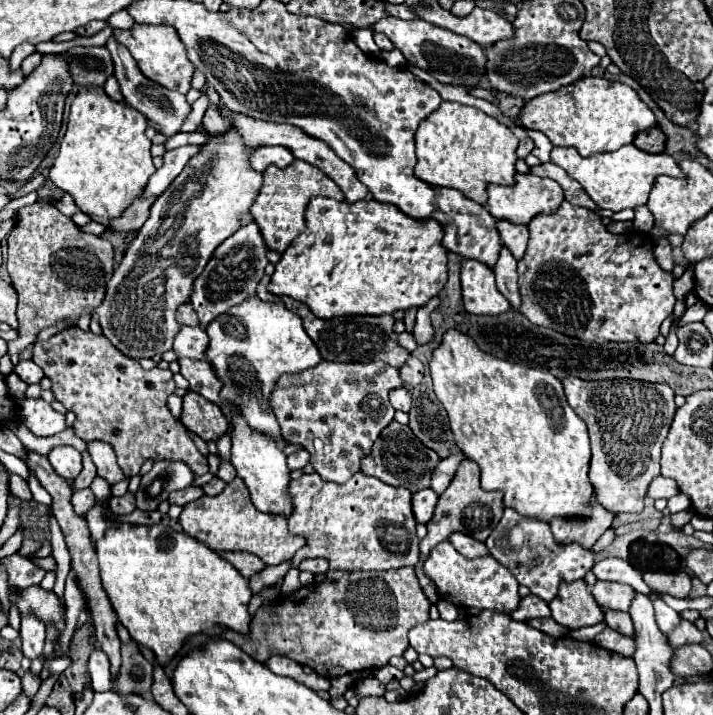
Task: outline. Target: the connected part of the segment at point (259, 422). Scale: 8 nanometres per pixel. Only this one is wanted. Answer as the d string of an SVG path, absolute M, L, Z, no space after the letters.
M251 295L251 299L245 299L245 303L239 303L237 307L231 307L229 313L213 319L205 331L211 339L207 361L223 381L221 397L237 405L251 427L261 429L265 435L281 441L279 423L269 407L269 395L275 381L283 373L305 371L321 361L321 355L305 333L301 319L285 309L283 303L261 301L257 295Z

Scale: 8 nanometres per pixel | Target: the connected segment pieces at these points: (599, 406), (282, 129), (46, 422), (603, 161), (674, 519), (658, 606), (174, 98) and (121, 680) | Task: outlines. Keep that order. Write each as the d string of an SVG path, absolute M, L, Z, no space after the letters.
M577 377L563 379L565 395L573 411L587 423L589 437L591 437L591 469L589 479L595 487L595 497L601 507L611 511L615 517L621 513L641 513L647 495L649 483L659 477L659 457L661 445L669 433L669 425L675 415L675 401L673 391L665 383L647 383L647 381L583 381Z
M219 103L217 109L219 109L219 115L221 115L223 119L227 119L229 125L241 135L245 147L249 147L249 149L257 149L257 147L265 147L265 145L281 145L281 147L287 147L287 149L293 153L295 159L307 161L307 163L315 165L317 169L325 171L325 175L329 175L329 179L339 185L339 189L343 191L347 203L355 203L355 201L367 199L369 191L367 191L365 185L361 185L361 181L355 177L353 169L351 169L347 163L343 163L343 161L341 161L325 143L321 143L319 139L313 139L313 137L309 137L307 133L303 133L301 129L291 127L291 125L285 125L285 123L273 123L273 121L253 119L253 117L247 117L247 115L241 115L241 113L235 113L235 111L229 111L229 109L225 107L225 103Z
M23 399L17 403L21 423L39 437L51 437L65 429L65 415L53 411L43 399Z
M625 145L613 153L597 153L591 157L581 157L573 149L553 147L551 157L555 165L563 167L575 181L583 185L583 189L589 193L589 197L597 203L599 209L609 209L613 213L623 211L627 207L633 209L639 205L647 205L649 191L653 189L653 183L657 181L659 175L685 177L679 163L671 155L645 153L645 151L639 151L635 145Z
M691 509L681 511L681 513L675 513L675 515L671 515L671 525L673 525L677 531L681 531L683 525L687 525L687 523L691 521L691 517L693 517L693 511L691 511Z
M655 599L655 601L653 601L653 607L655 607L657 627L661 627L661 631L663 631L665 635L671 633L671 631L679 625L679 621L681 621L679 613L673 611L669 605L665 605L661 599Z
M113 35L109 37L107 45L105 45L109 51L111 51L111 57L113 57L113 63L115 63L115 77L119 81L119 87L121 87L121 93L125 97L125 101L135 107L137 111L141 111L147 119L155 121L161 125L161 133L165 137L171 137L179 131L183 119L189 115L189 103L185 101L185 95L177 93L177 91L169 91L157 83L151 83L149 79L145 79L145 75L141 75L135 59L131 57L129 49L125 45L121 45L117 39L113 39Z
M131 639L121 645L121 673L113 679L113 691L119 695L145 695L153 683L153 665L141 655L139 645Z

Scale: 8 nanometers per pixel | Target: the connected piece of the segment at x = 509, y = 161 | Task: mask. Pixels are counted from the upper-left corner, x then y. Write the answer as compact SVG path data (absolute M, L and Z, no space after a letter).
M443 101L441 107L419 125L415 143L419 159L415 173L421 181L437 187L457 189L479 205L485 205L489 183L515 183L515 149L519 139L509 127L501 125L497 119L485 115L475 107Z

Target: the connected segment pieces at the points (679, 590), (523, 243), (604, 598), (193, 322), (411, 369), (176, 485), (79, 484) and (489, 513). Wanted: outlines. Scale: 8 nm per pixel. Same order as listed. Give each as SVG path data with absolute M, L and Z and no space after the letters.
M647 571L647 573L643 573L643 579L653 591L669 593L677 599L685 599L691 591L691 577L687 571L677 571L677 573Z
M497 221L497 229L499 229L499 235L501 235L505 247L509 247L511 255L519 261L521 255L525 255L525 247L527 247L527 239L529 239L527 227L513 225L509 221Z
M597 581L595 587L591 589L595 601L599 605L619 609L619 611L629 611L629 603L633 601L633 587L625 583L611 583L611 581Z
M183 303L181 309L177 309L177 321L179 321L181 325L189 325L189 327L197 327L197 325L199 325L197 313L193 311L191 303Z
M409 357L407 361L405 361L405 365L401 367L401 379L403 379L403 383L405 383L405 387L411 391L415 385L419 385L421 383L421 379L423 379L423 363L417 359L417 357Z
M159 461L153 469L141 477L141 487L135 493L135 507L139 511L155 511L161 501L169 497L171 491L185 489L193 485L193 471L185 463Z
M83 453L83 471L81 471L79 477L71 483L71 489L73 489L73 491L81 491L81 489L89 487L91 481L95 479L95 475L97 475L97 471L95 471L95 465L93 465L93 461L91 461L91 455L89 455L89 453Z
M463 459L451 485L447 487L447 491L439 497L439 503L437 503L437 509L435 509L435 515L433 519L429 521L427 529L427 537L419 543L419 563L423 563L429 555L429 551L441 543L443 539L447 539L451 533L459 531L459 533L465 533L477 541L485 541L491 531L497 527L499 519L503 515L503 503L501 503L501 495L499 491L493 491L493 493L487 493L479 487L479 467L475 461L471 459Z

